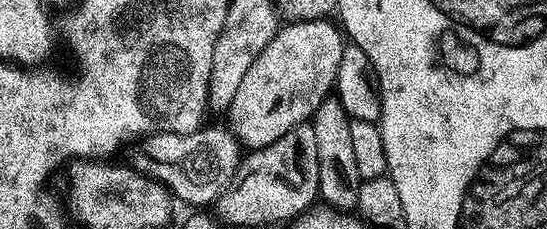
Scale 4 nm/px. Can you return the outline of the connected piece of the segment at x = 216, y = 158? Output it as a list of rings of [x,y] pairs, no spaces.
[[[204,125],[193,133],[169,133],[156,131],[142,136],[139,152],[133,166],[136,171],[150,175],[163,184],[176,200],[192,203],[195,209],[203,209],[214,204],[219,196],[235,182],[235,175],[241,164],[241,144],[235,132],[223,127]]]

